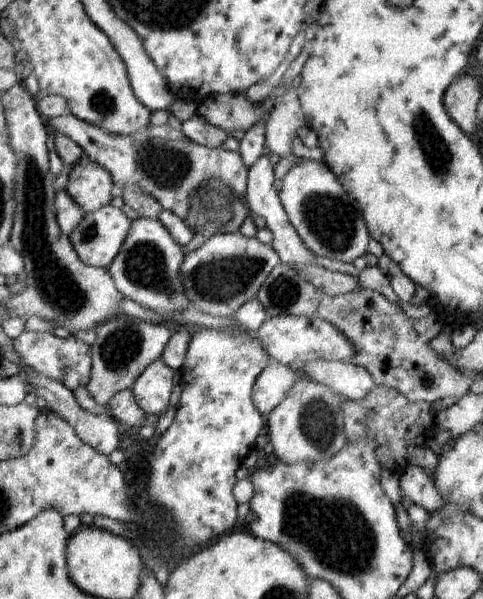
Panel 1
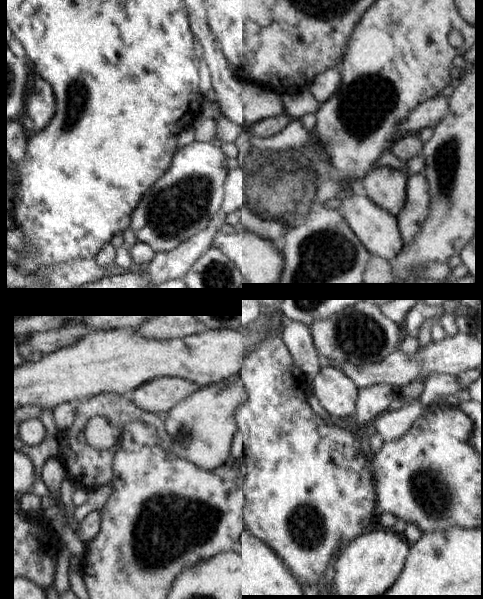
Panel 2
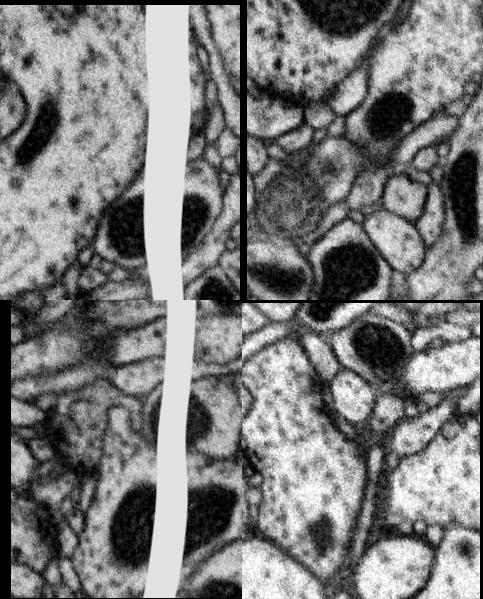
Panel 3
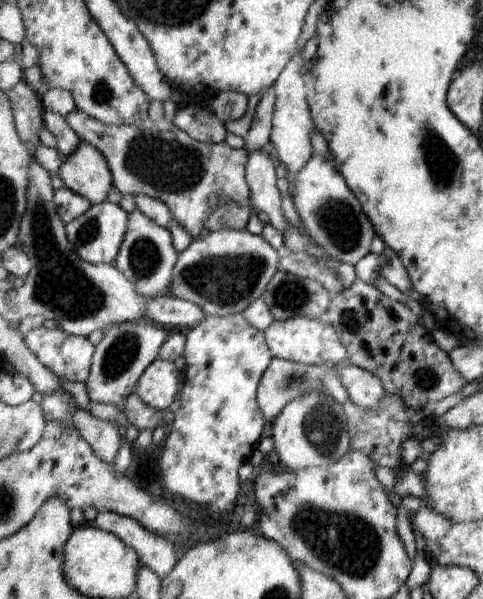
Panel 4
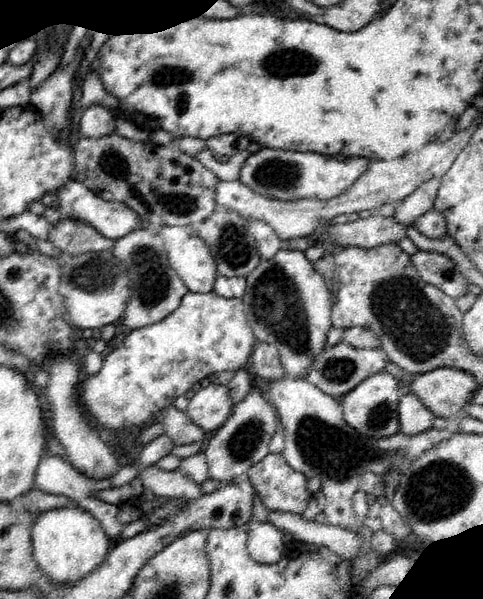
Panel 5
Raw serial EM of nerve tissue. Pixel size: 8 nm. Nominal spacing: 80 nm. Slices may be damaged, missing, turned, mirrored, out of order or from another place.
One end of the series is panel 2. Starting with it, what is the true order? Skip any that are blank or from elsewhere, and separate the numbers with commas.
2, 3, 1, 4, 5

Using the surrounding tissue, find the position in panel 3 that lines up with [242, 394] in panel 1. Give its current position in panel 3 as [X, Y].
[252, 398]

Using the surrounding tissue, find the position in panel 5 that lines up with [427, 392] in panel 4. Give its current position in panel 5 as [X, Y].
[93, 168]

